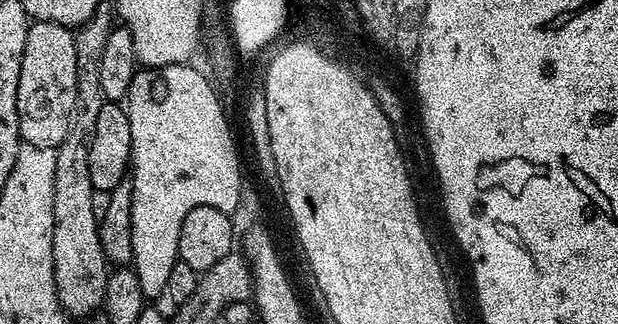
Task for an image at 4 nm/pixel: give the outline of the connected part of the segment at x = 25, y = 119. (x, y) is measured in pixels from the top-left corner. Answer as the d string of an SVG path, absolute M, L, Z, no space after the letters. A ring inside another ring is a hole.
M36 22L28 29L16 95L20 138L25 144L55 150L66 138L76 93L75 41L75 35L60 24Z

